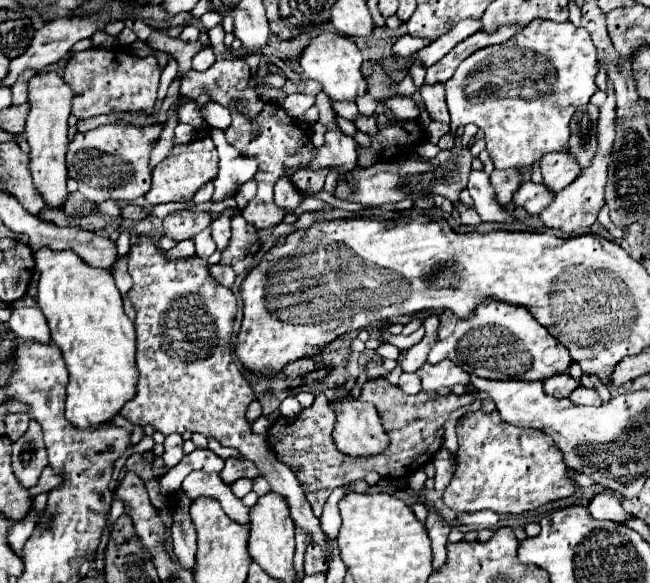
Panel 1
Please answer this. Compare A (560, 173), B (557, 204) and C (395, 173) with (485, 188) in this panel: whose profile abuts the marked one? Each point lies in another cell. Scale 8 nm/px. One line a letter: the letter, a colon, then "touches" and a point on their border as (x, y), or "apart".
A: apart
B: apart
C: touches (467, 179)

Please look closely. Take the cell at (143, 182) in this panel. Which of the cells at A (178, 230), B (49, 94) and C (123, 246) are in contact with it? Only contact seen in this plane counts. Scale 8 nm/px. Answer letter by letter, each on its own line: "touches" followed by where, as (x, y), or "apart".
A: apart
B: touches (65, 160)
C: apart

